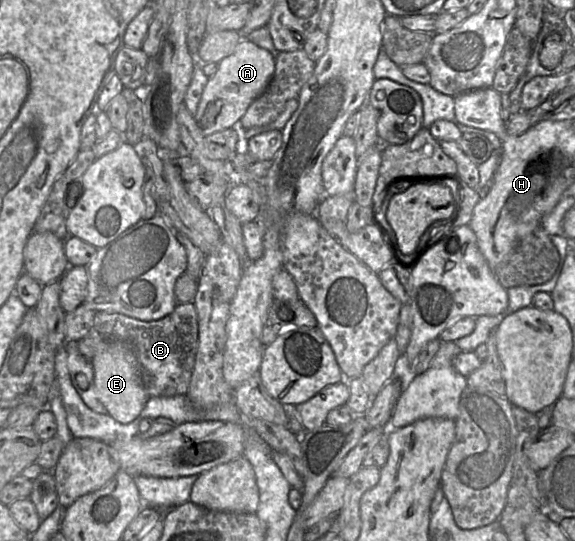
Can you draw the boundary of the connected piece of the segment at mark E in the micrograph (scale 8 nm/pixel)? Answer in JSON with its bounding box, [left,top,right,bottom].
[90,342,150,424]

